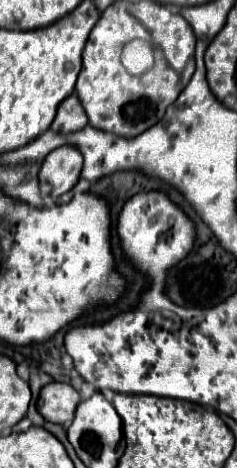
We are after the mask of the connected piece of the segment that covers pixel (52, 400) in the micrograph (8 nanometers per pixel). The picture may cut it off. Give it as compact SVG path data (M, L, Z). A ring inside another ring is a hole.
M51 382L41 388L37 400L37 412L55 424L69 424L73 420L75 408L79 404L79 392L71 384Z

